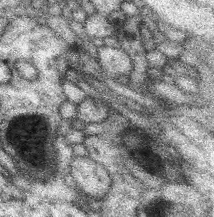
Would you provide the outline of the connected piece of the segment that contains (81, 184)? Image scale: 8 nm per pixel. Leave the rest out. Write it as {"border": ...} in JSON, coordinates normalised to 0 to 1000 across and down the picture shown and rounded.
{"border":[[[346,719],[322,797],[374,889],[425,926],[463,926],[519,862],[523,829],[491,770],[407,719]]]}

